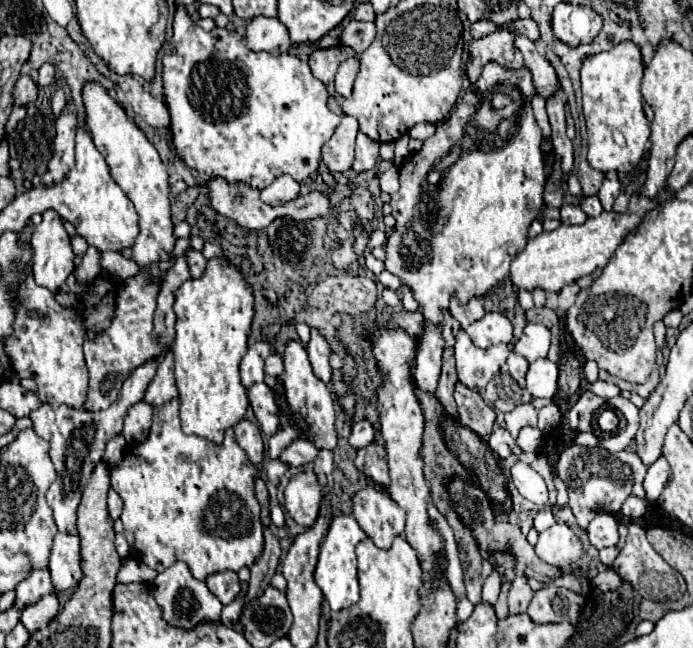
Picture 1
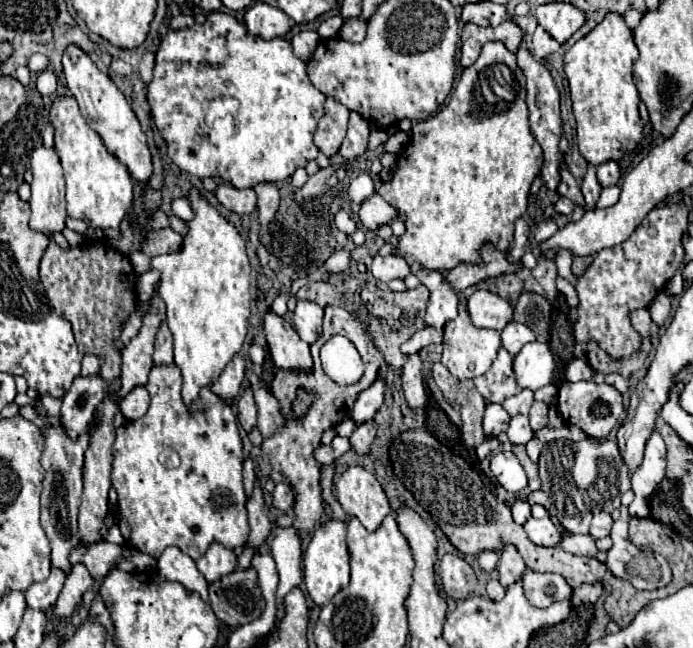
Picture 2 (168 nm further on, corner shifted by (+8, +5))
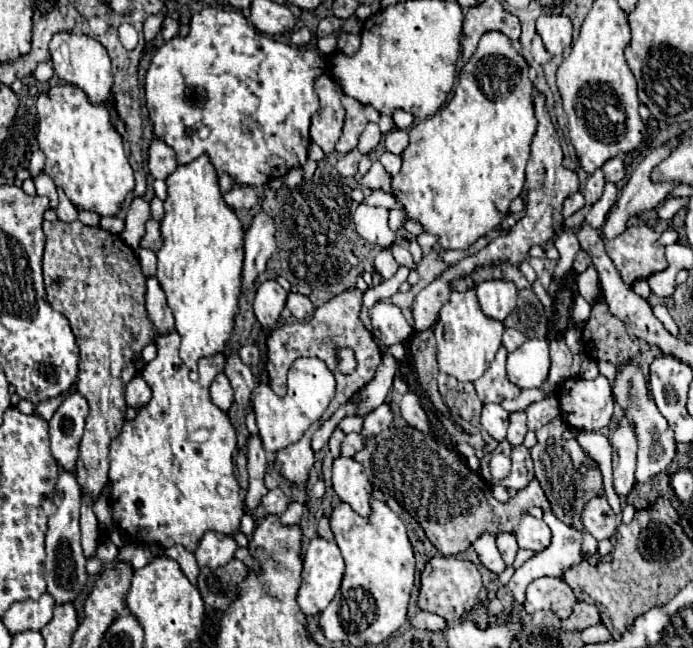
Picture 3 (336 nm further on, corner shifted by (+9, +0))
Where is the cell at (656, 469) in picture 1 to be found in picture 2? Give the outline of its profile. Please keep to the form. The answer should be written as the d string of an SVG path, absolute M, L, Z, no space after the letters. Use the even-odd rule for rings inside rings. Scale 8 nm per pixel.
M654 427L646 451L644 451L644 461L642 465L634 471L632 475L632 491L634 491L634 501L628 505L628 513L632 517L648 517L650 515L650 495L656 491L660 481L666 475L666 445L660 435L660 431Z

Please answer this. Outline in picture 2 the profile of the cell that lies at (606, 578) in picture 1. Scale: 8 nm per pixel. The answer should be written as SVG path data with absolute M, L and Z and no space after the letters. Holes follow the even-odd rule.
M580 585L572 593L572 605L596 603L600 595L602 595L602 589L600 587L596 587L596 585Z

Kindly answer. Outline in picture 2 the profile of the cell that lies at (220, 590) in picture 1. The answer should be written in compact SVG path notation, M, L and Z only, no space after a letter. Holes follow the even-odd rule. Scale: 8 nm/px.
M212 543L212 547L208 547L208 551L196 561L198 569L202 571L208 583L220 579L222 575L232 573L236 569L236 563L238 563L236 553L224 547L222 543Z

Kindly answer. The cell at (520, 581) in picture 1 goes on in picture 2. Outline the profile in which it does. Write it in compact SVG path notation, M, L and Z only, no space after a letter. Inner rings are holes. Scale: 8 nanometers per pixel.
M504 545L500 549L500 563L498 563L498 571L500 571L500 583L504 587L512 585L514 581L520 579L520 575L524 573L526 563L520 557L520 553L516 551L516 547L512 545Z

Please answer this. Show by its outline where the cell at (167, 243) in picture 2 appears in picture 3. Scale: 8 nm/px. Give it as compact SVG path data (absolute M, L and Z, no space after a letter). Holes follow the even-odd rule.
M149 220L147 222L147 232L145 236L141 238L141 246L143 248L151 248L151 250L159 250L163 244L163 236L161 236L161 228L159 228L159 222L157 220Z

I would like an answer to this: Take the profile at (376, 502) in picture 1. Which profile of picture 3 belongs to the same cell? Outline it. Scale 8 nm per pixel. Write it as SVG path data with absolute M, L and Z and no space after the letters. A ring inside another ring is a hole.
M337 458L333 462L333 490L339 500L349 504L359 516L371 516L371 482L367 472L353 458Z

